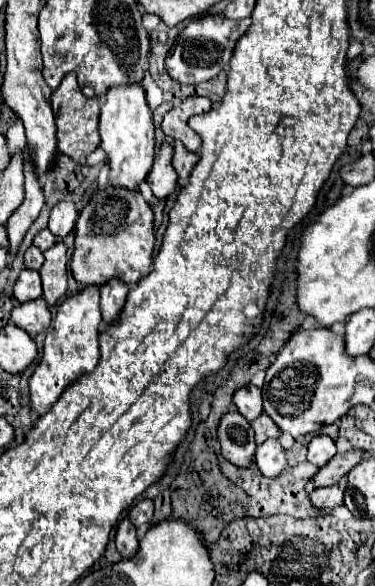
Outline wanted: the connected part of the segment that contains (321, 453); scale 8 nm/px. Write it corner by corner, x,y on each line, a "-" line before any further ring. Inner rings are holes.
318,434
308,444
308,460
318,468
328,464
334,454
336,454
336,446
334,446
334,440
330,436

